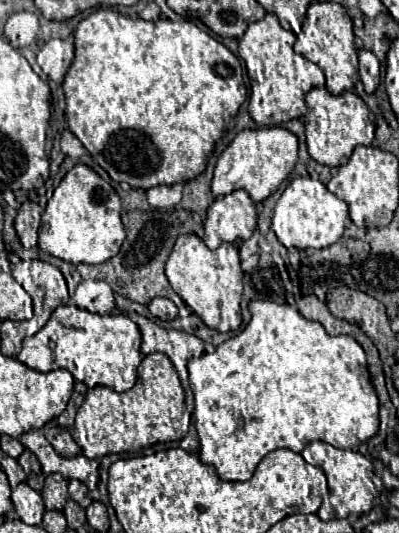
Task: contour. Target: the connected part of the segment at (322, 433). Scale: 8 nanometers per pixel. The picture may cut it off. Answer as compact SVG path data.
M271 300L249 304L251 322L243 332L225 340L211 354L189 362L193 388L193 421L199 434L199 460L211 464L221 480L249 480L263 456L277 448L301 452L309 442L323 440L335 448L357 448L379 426L379 400L369 380L367 358L355 338L329 336L319 322L307 320L295 306Z

